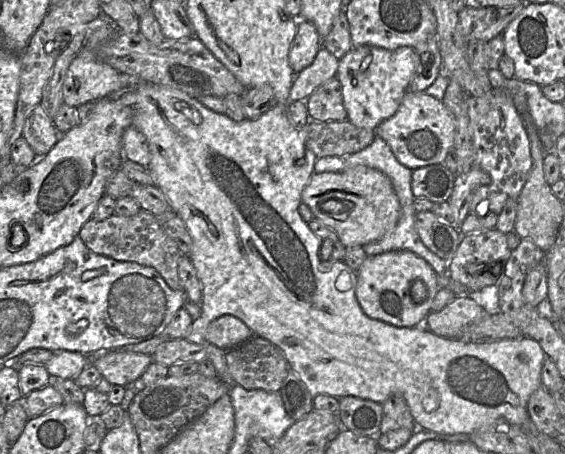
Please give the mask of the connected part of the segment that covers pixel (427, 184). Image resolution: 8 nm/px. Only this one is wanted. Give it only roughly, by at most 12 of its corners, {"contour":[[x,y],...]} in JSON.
{"contour":[[444,163],[412,173],[415,198],[447,202],[455,175]]}

